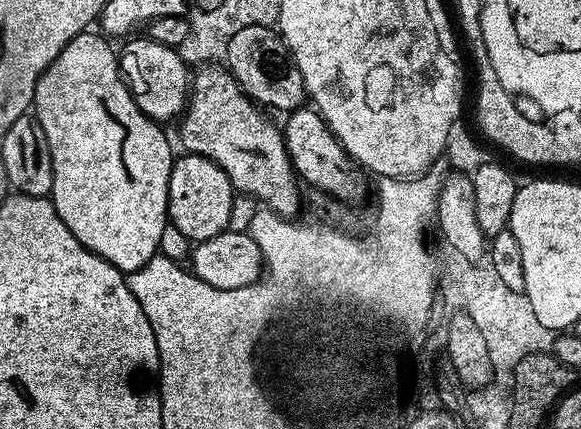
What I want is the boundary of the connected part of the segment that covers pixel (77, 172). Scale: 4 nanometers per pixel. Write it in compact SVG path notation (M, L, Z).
M97 32L76 34L63 48L63 52L59 52L59 56L55 56L53 63L42 72L35 88L31 110L39 120L43 132L47 136L47 144L51 148L51 168L53 169L51 201L55 212L59 212L59 220L63 220L63 224L67 224L67 228L71 228L71 232L75 236L75 240L79 240L79 244L83 244L91 252L95 252L100 258L110 262L116 270L128 272L143 268L143 264L147 264L147 260L154 258L162 249L161 237L165 234L165 226L167 230L167 215L169 213L169 177L175 161L175 153L173 154L168 140L165 139L164 132L161 131L164 129L153 119L148 118L135 104L133 93L126 86L124 78L121 77L118 55L108 44L110 45Z

